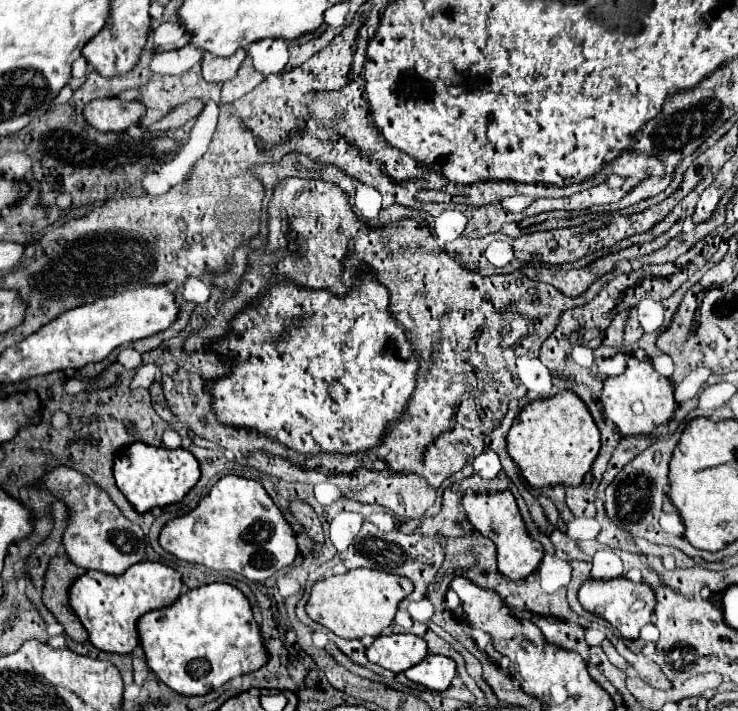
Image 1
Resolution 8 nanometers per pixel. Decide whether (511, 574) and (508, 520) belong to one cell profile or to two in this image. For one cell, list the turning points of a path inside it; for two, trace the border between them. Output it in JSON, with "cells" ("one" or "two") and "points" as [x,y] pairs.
{"cells":"one","points":[[516,572],[504,542]]}

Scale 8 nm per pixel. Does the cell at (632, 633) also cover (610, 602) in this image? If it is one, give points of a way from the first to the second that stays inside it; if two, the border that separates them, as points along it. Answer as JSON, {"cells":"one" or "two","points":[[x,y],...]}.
{"cells":"one","points":[[633,627]]}

